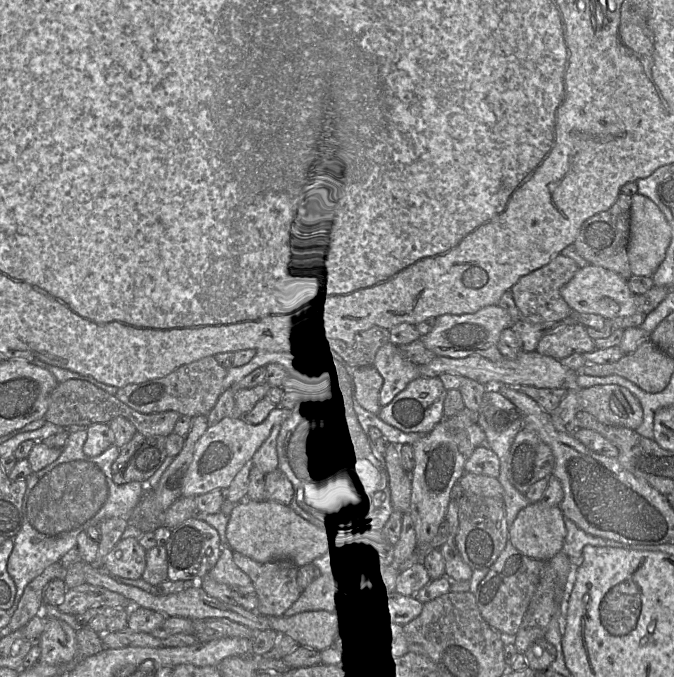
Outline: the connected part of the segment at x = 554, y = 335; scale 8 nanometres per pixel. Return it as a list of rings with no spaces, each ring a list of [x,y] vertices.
[[[578,322],[556,324],[554,329],[538,342],[536,352],[560,360],[574,353],[588,353],[596,349],[586,327]]]

